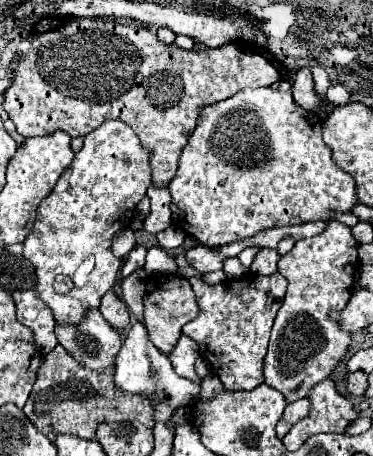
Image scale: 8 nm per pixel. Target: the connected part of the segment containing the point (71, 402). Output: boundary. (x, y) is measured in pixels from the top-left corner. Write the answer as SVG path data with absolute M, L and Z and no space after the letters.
M55 346L49 354L43 356L41 368L37 370L37 382L33 384L33 392L23 408L27 418L43 432L49 440L55 440L55 434L71 434L87 440L95 438L97 424L103 420L123 422L123 420L139 420L145 426L153 428L153 402L147 396L123 394L113 386L113 368L105 368L101 372L93 372L89 368L81 368L65 348Z

